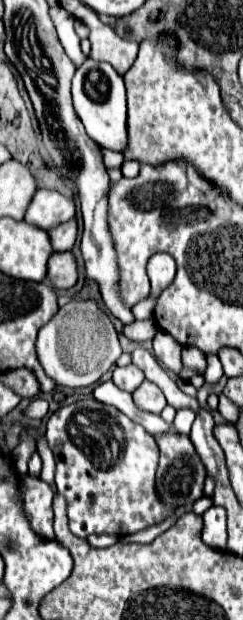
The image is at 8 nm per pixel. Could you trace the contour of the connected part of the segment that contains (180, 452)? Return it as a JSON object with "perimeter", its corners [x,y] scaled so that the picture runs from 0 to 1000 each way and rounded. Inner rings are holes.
{"perimeter":[[[679,697],[638,703],[663,739],[654,739],[654,758],[646,758],[646,794],[679,813],[753,819],[794,813],[811,803],[835,800],[835,777],[844,777],[844,752],[786,713],[778,703],[728,700],[728,697]]]}

